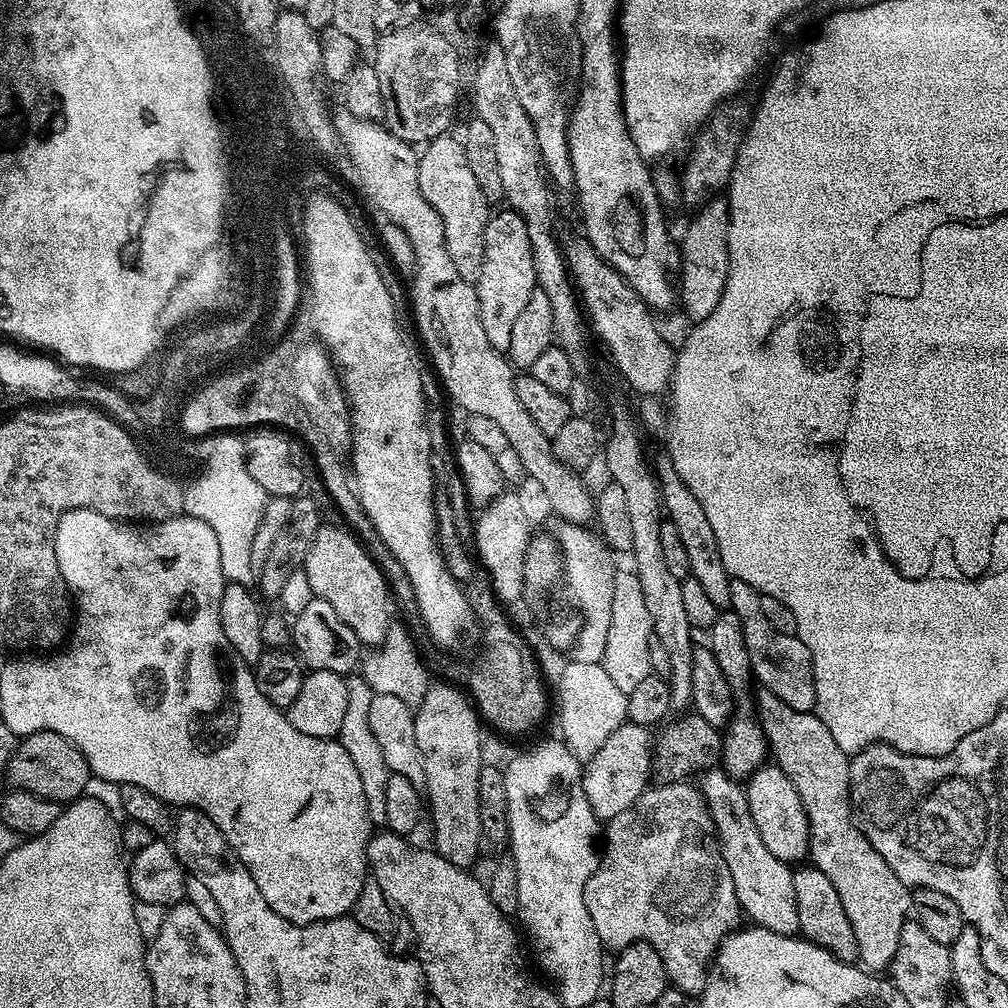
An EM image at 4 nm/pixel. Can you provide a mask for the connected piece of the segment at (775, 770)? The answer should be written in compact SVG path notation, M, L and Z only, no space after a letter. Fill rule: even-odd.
M768 762L747 777L746 791L750 818L754 818L754 826L758 826L758 835L762 837L766 850L789 866L800 862L795 860L805 859L808 856L808 819L802 798L798 790L794 790L794 782L786 778L778 765Z

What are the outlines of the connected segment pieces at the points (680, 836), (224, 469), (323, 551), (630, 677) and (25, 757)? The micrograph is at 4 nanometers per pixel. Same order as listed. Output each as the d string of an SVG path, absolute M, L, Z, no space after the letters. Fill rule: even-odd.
M664 782L656 786L660 788L649 786L636 799L634 806L622 810L622 814L607 821L605 828L608 829L605 832L603 829L602 832L602 851L599 853L594 874L590 874L584 887L584 897L586 898L586 910L590 910L590 922L594 922L594 930L598 930L598 938L605 949L619 950L631 944L637 944L639 940L648 941L648 944L654 946L654 950L658 950L666 966L669 985L686 994L699 997L708 981L708 969L712 963L712 957L720 949L728 933L741 923L739 920L742 920L742 913L738 894L734 894L734 878L730 878L730 870L725 866L724 859L721 858L717 845L714 843L714 825L711 816L708 815L708 805L705 804L699 787L695 783L688 783L692 782Z
M220 434L215 437L220 444L220 492L216 492L216 500L220 500L220 536L218 550L222 554L222 574L229 584L251 585L254 573L250 566L250 548L254 543L255 532L263 522L266 493L254 478L250 478L250 470L244 465L244 440L234 434Z
M321 525L304 558L302 569L308 578L313 595L334 606L338 618L354 630L361 645L376 646L388 632L388 588L385 573L371 559L357 537L343 527ZM372 644L372 645L368 645Z
M619 569L614 580L613 601L611 602L611 622L607 630L606 648L603 650L601 665L615 685L628 694L651 675L648 636L652 634L650 612L643 601L642 586L636 573L631 569Z
M31 732L23 737L16 745L16 755L8 765L6 779L12 783L13 789L29 792L47 800L57 802L71 802L79 800L86 790L86 782L92 776L86 758L62 734L53 732Z

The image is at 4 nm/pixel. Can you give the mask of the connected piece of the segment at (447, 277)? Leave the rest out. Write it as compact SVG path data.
M340 110L335 113L334 119L336 121L336 133L340 135L340 143L343 151L348 151L348 156L352 159L352 164L356 167L356 172L360 175L360 184L364 187L364 192L368 195L368 200L377 208L378 211L384 215L383 219L387 223L395 226L397 229L400 228L403 239L408 240L412 246L414 246L414 258L416 259L416 271L410 280L410 304L412 300L412 312L416 315L416 328L420 331L420 336L424 339L424 344L428 347L428 356L432 359L432 364L436 367L434 370L435 375L438 377L440 384L442 385L443 391L446 393L447 399L453 400L460 408L465 408L465 413L468 416L481 416L482 418L490 418L491 421L495 422L498 427L502 430L502 434L506 434L506 442L509 448L513 448L514 451L522 458L522 466L526 466L528 475L531 483L536 483L538 487L544 491L544 496L548 499L548 504L553 508L554 511L560 515L561 521L569 524L583 524L587 525L594 516L594 496L588 488L579 480L577 473L571 468L567 468L562 461L554 454L552 449L552 442L549 436L542 434L542 430L538 430L537 424L534 423L534 418L530 418L530 414L526 414L526 410L522 410L522 402L518 402L518 394L516 393L516 376L514 375L513 365L510 363L507 355L498 350L494 350L494 346L490 346L490 342L486 339L486 330L482 330L482 318L480 317L480 311L478 310L478 294L476 293L475 284L466 282L458 274L457 268L454 267L453 260L450 259L450 250L446 250L446 234L442 230L442 218L438 214L438 210L434 210L434 206L430 206L430 202L426 202L426 198L422 198L422 190L418 186L418 166L420 165L418 159L418 152L413 145L407 144L405 140L400 140L395 134L388 131L387 127L383 123L374 120L363 120L358 118L354 114L350 114L347 110Z

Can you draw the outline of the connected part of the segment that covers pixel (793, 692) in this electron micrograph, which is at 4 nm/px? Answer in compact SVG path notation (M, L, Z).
M741 580L730 582L731 611L738 614L742 622L742 634L746 638L746 650L750 654L750 666L755 683L760 688L770 690L777 698L782 698L786 706L793 710L811 712L816 707L814 694L814 666L810 658L810 650L800 641L799 636L782 634L774 629L762 614L759 605L760 593Z

